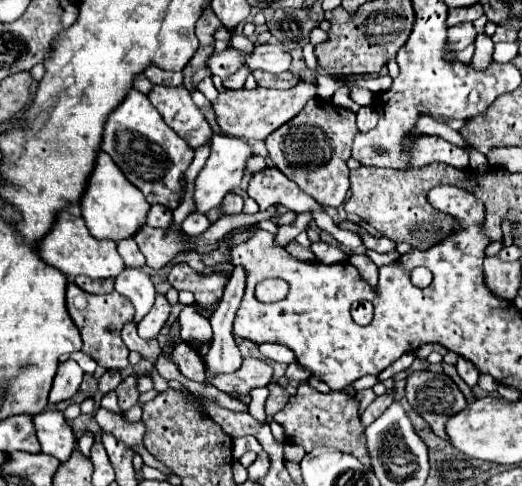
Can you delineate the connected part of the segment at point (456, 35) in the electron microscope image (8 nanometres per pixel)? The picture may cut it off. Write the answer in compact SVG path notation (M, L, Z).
M458 23L448 29L448 43L452 51L462 51L476 39L476 29L472 23Z

